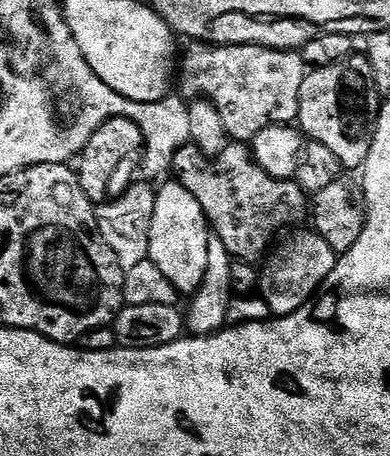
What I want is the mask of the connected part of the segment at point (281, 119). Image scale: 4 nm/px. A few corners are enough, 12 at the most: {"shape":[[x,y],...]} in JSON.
{"shape":[[193,44],[180,93],[237,144],[297,122],[295,50]]}

